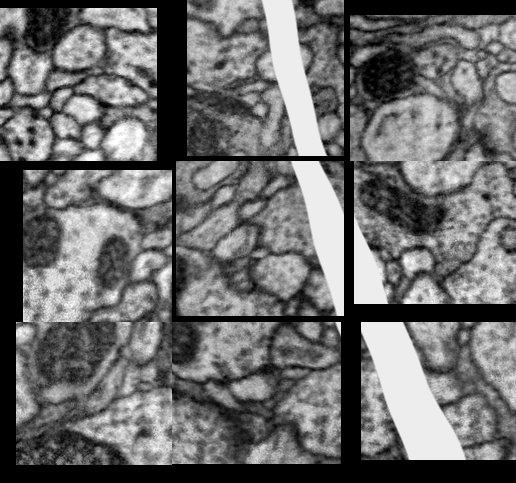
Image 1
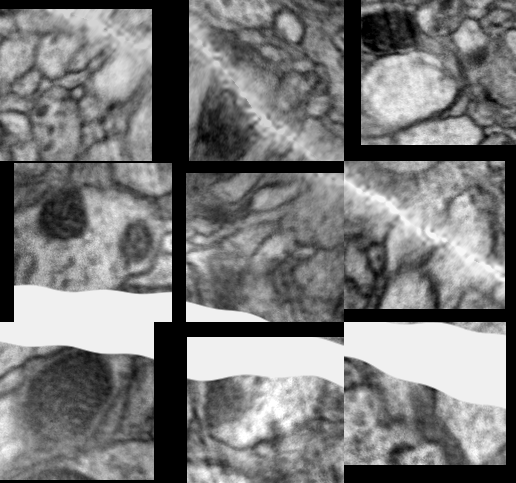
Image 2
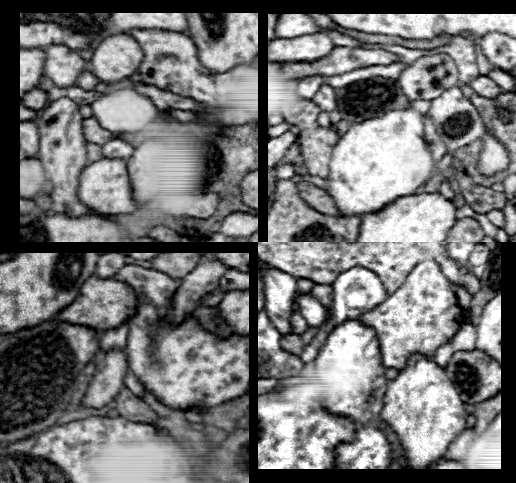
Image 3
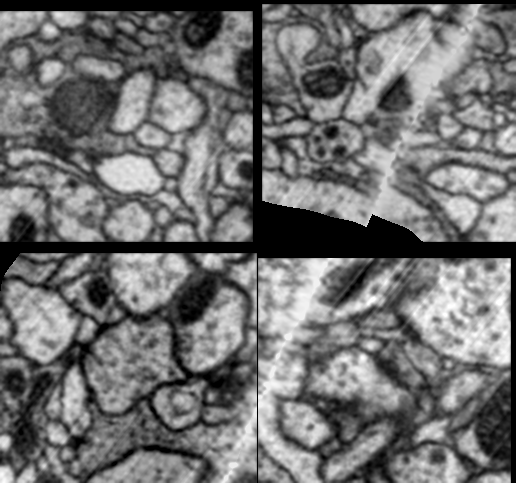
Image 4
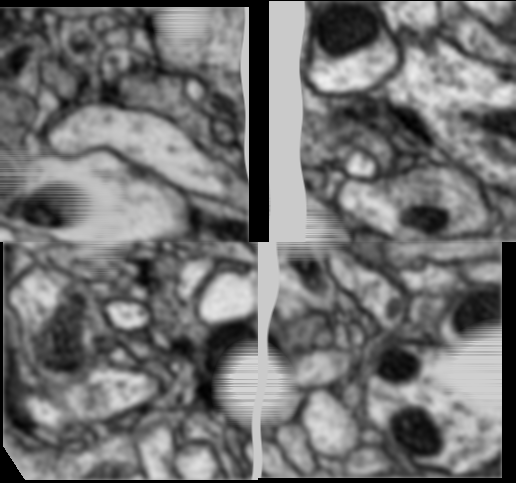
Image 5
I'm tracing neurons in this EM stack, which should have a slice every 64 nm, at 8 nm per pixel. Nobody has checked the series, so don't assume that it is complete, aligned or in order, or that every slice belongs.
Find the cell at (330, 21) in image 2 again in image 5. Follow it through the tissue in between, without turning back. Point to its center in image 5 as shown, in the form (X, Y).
(104, 288)

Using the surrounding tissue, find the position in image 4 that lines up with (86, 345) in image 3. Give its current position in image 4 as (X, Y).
(458, 438)

